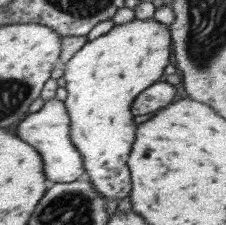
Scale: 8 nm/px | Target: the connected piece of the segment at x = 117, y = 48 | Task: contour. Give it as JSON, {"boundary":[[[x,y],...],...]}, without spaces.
{"boundary":[[[134,17],[124,25],[113,26],[107,33],[84,45],[63,65],[66,97],[65,111],[69,117],[69,139],[81,155],[85,179],[91,187],[108,200],[111,209],[119,199],[129,193],[129,173],[127,173],[127,155],[135,139],[135,121],[131,114],[131,103],[141,91],[147,89],[163,75],[163,68],[169,65],[170,29],[157,21],[139,20]]]}

